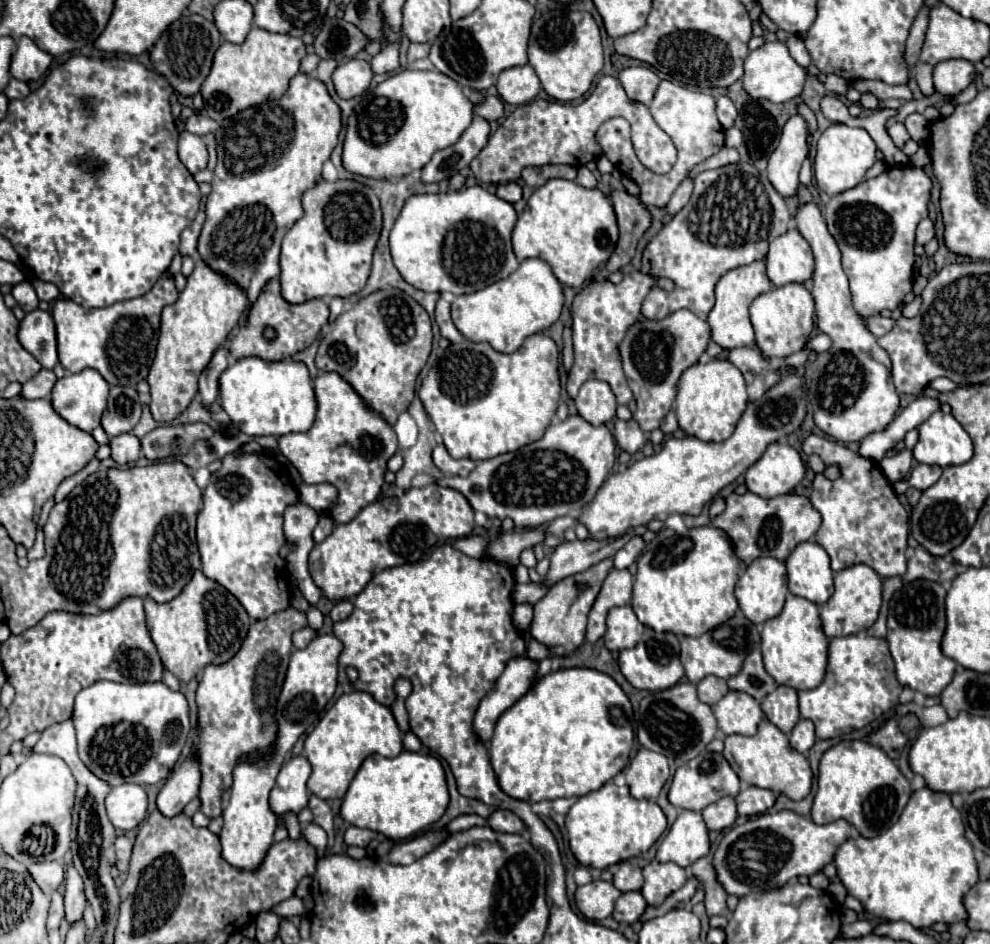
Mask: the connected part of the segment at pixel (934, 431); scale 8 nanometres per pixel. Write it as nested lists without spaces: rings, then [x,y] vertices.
[[[935,412],[927,422],[919,426],[919,442],[913,448],[913,456],[921,464],[965,464],[973,456],[973,440],[953,414]]]

